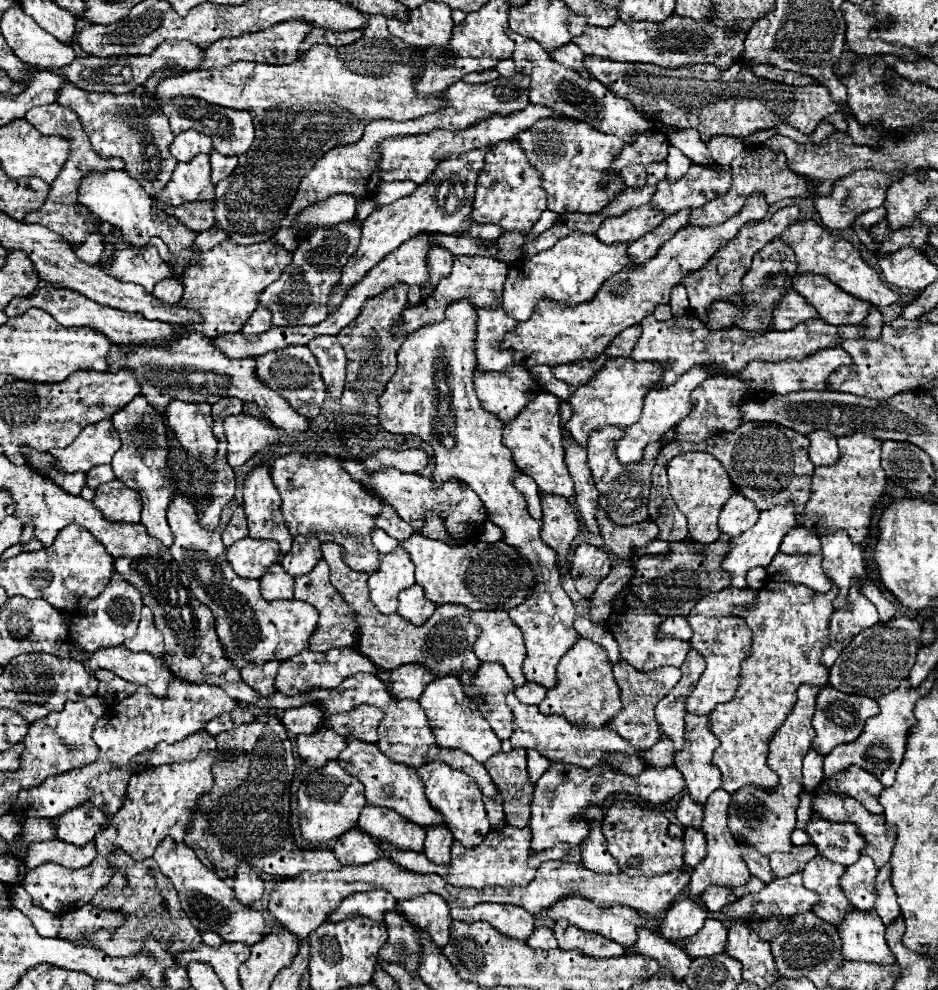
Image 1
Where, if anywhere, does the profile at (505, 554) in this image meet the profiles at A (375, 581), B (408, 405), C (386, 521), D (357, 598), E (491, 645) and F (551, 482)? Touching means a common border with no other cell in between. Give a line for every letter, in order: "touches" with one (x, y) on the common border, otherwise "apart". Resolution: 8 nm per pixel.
A: touches (411, 561)
B: touches (528, 564)
C: touches (408, 537)
D: touches (456, 603)
E: touches (491, 610)
F: apart

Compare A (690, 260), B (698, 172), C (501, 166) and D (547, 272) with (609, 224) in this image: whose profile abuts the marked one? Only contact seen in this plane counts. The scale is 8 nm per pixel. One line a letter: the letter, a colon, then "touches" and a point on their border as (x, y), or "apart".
A: apart
B: touches (657, 208)
C: apart
D: touches (609, 244)

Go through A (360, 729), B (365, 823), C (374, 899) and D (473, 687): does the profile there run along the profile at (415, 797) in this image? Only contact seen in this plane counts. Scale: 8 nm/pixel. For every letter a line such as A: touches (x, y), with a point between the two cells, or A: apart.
A: touches (365, 741)
B: touches (397, 813)
C: apart
D: apart

